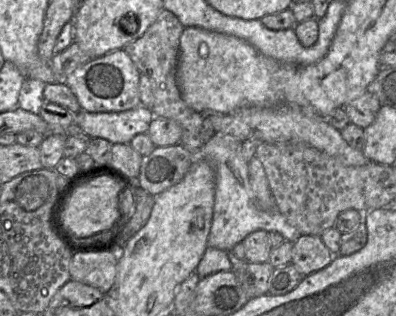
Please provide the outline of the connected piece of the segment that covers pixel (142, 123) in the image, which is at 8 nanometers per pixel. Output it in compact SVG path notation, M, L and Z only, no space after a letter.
M139 105L121 112L87 112L74 114L74 122L90 138L103 138L112 144L130 144L141 133L147 133L154 115Z

